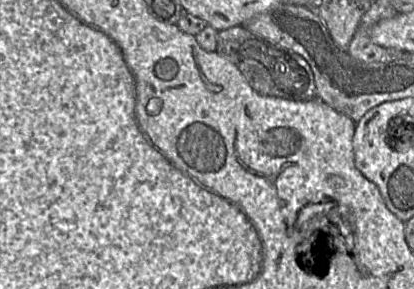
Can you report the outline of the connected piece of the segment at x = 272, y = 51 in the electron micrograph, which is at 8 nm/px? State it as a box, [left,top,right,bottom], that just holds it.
[216,26,316,101]

